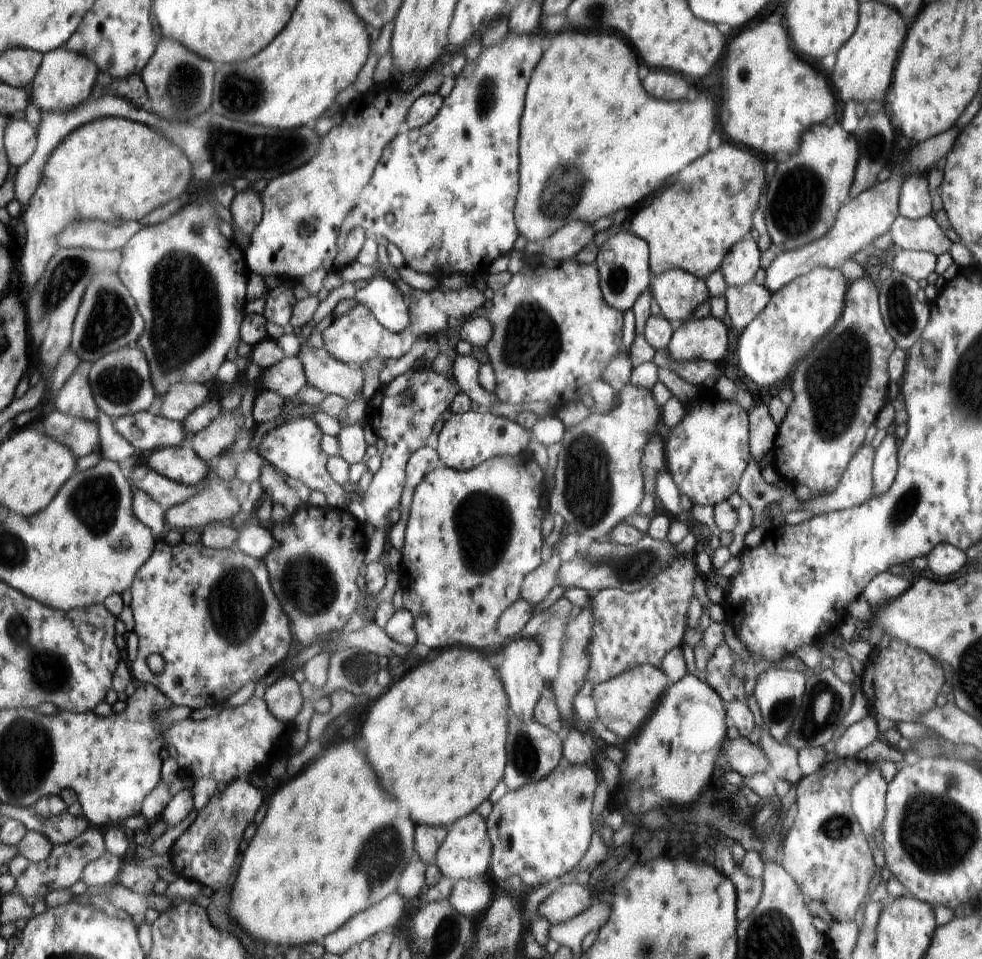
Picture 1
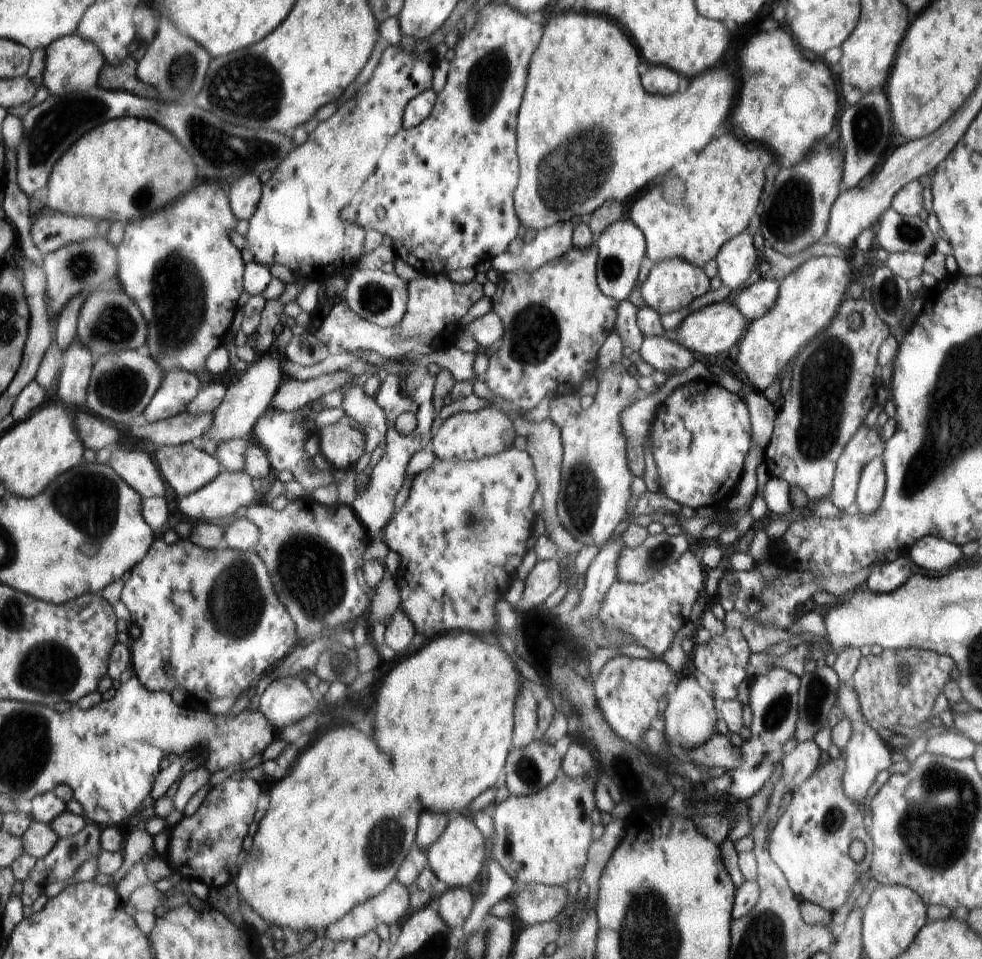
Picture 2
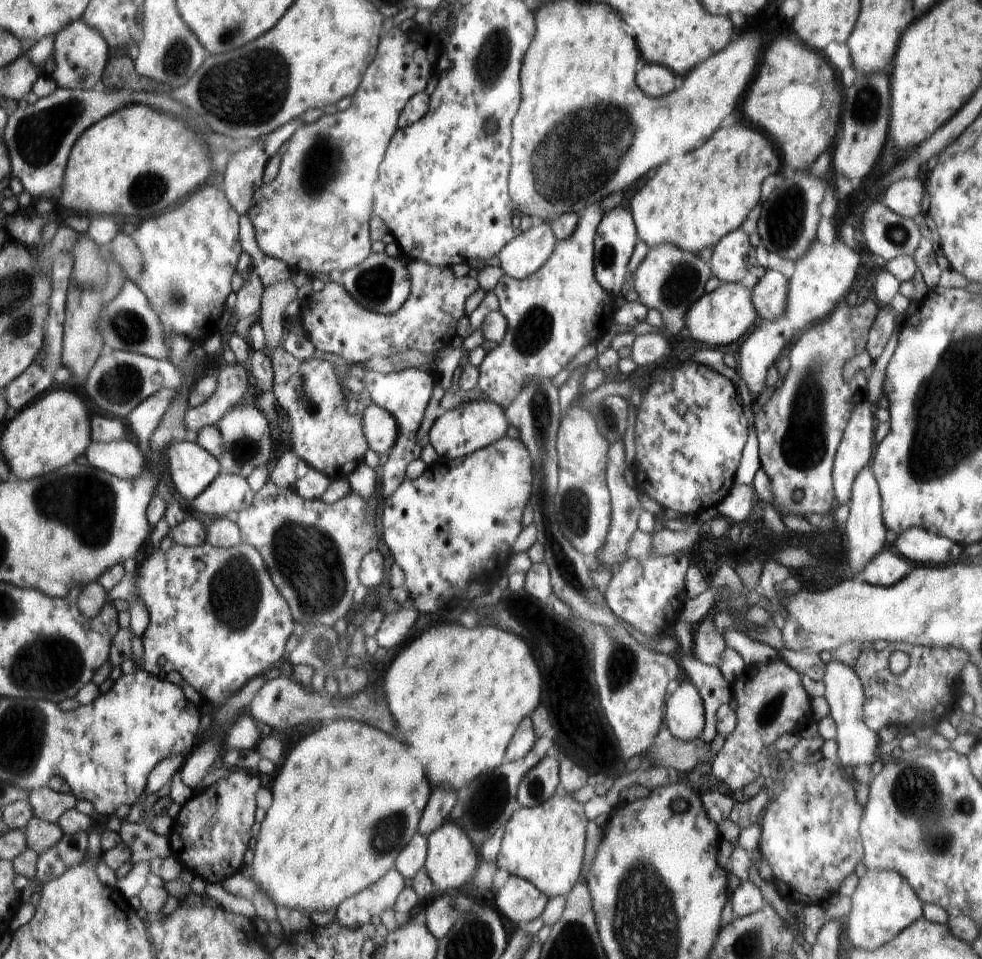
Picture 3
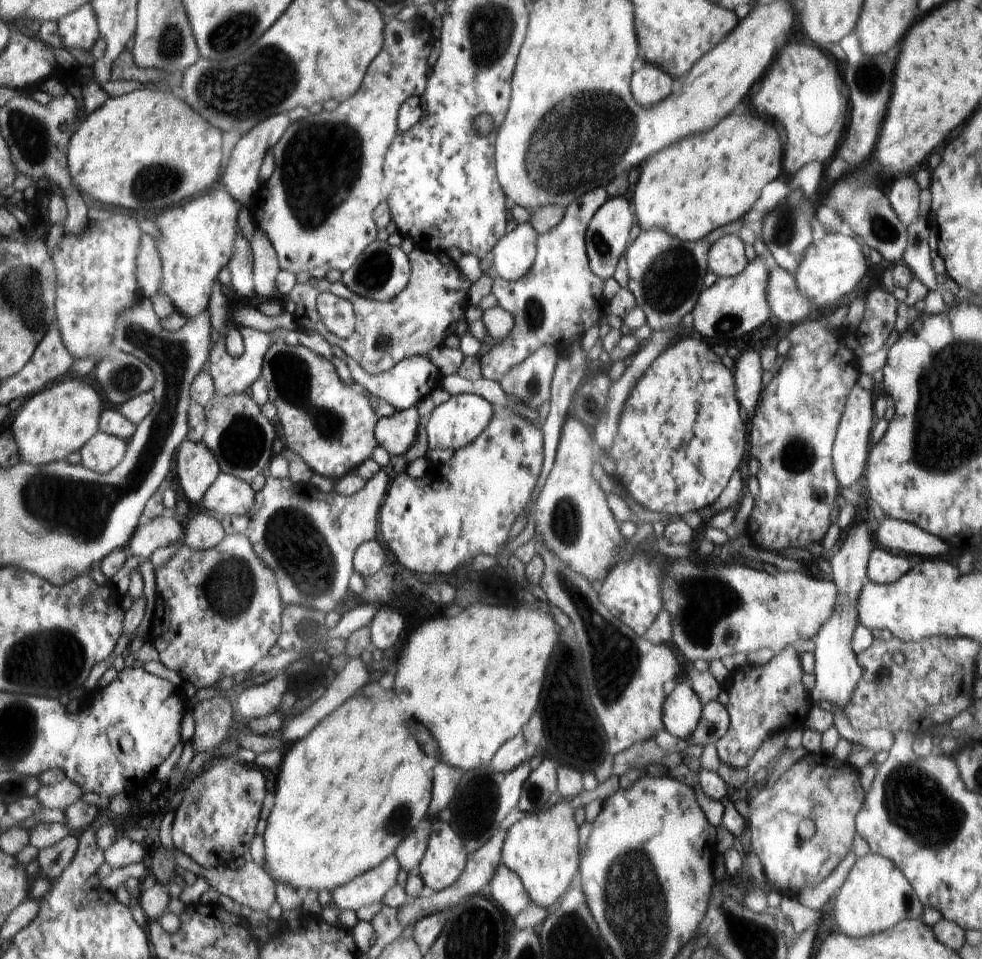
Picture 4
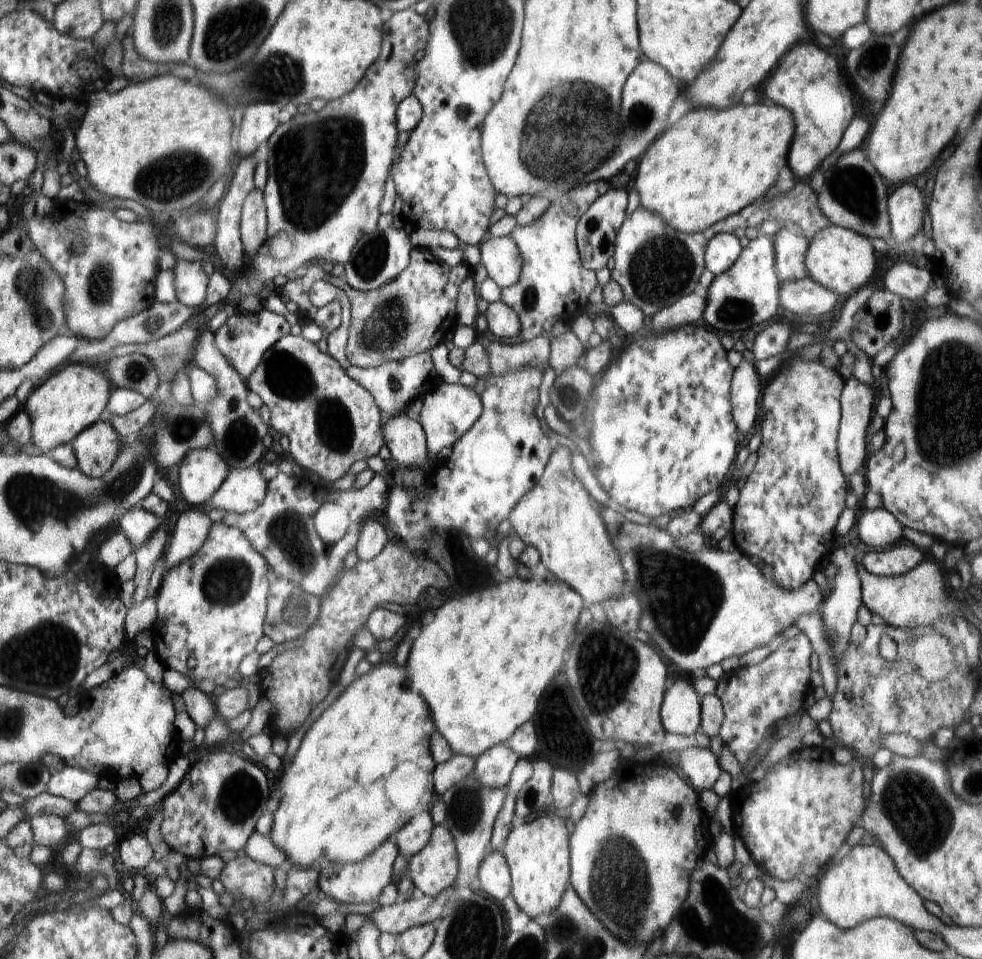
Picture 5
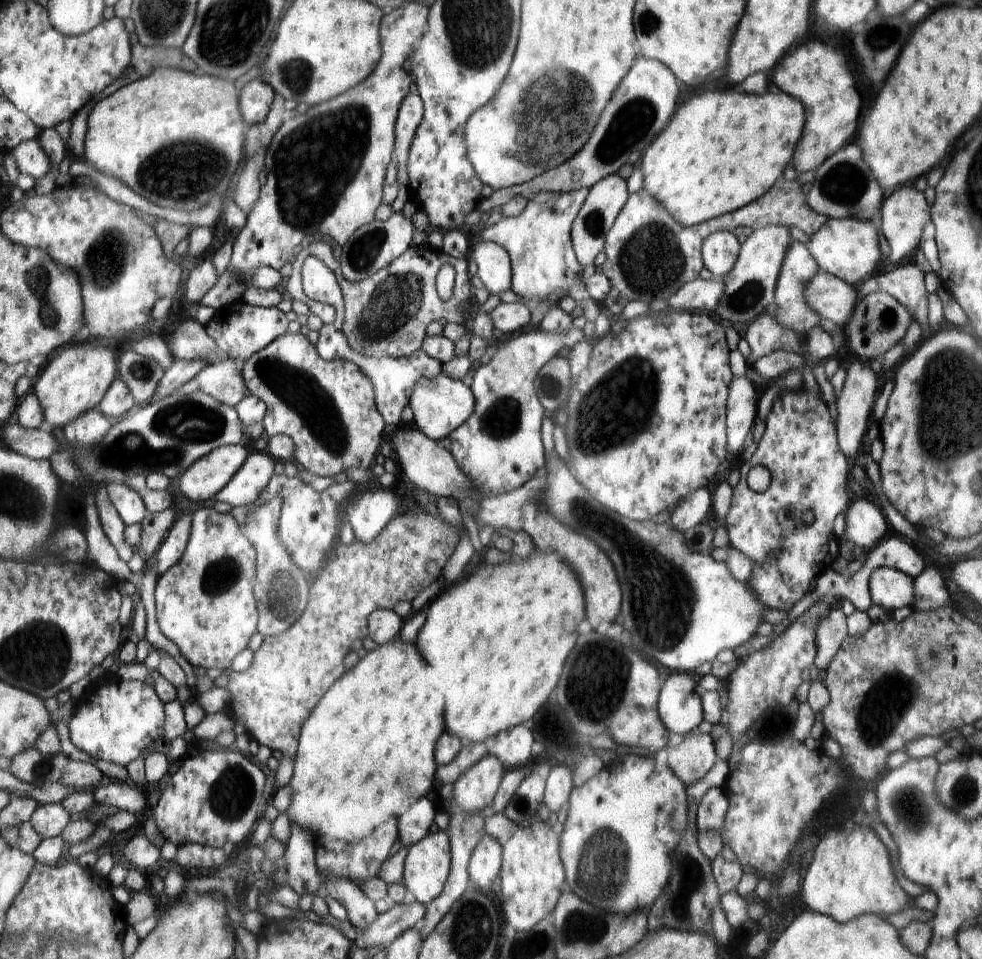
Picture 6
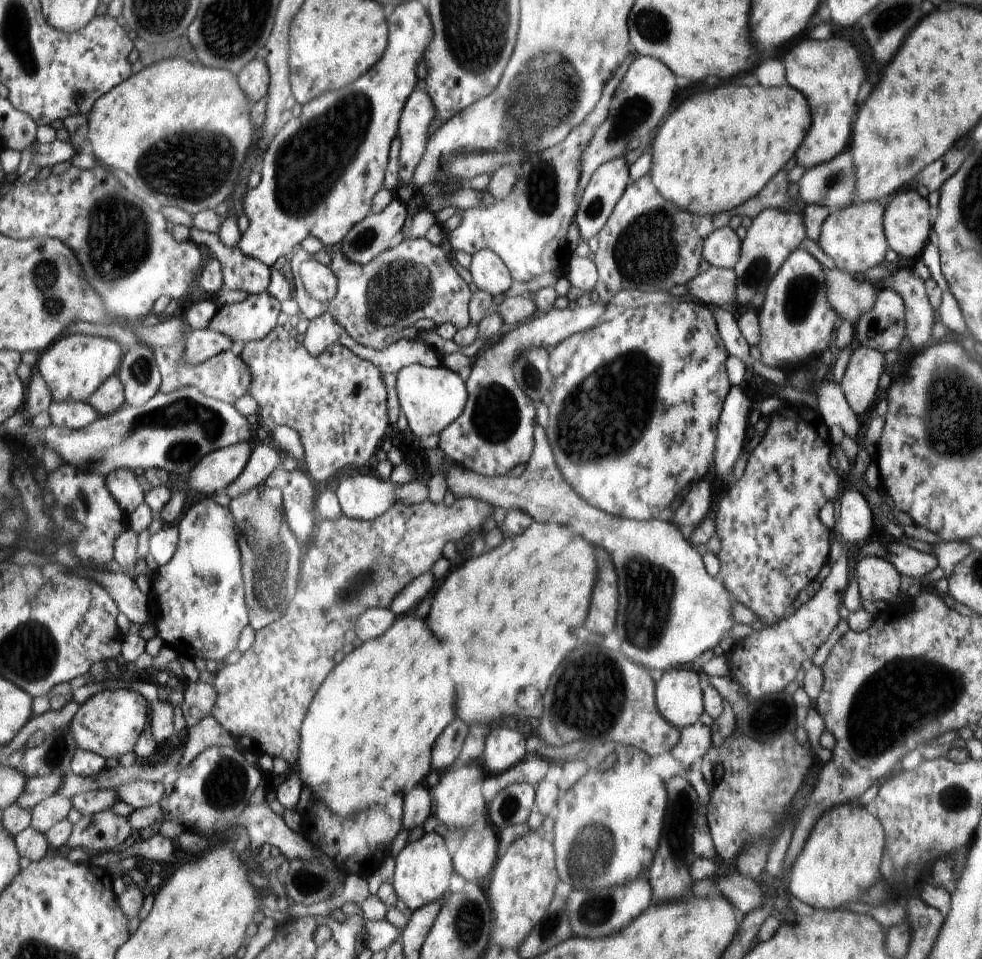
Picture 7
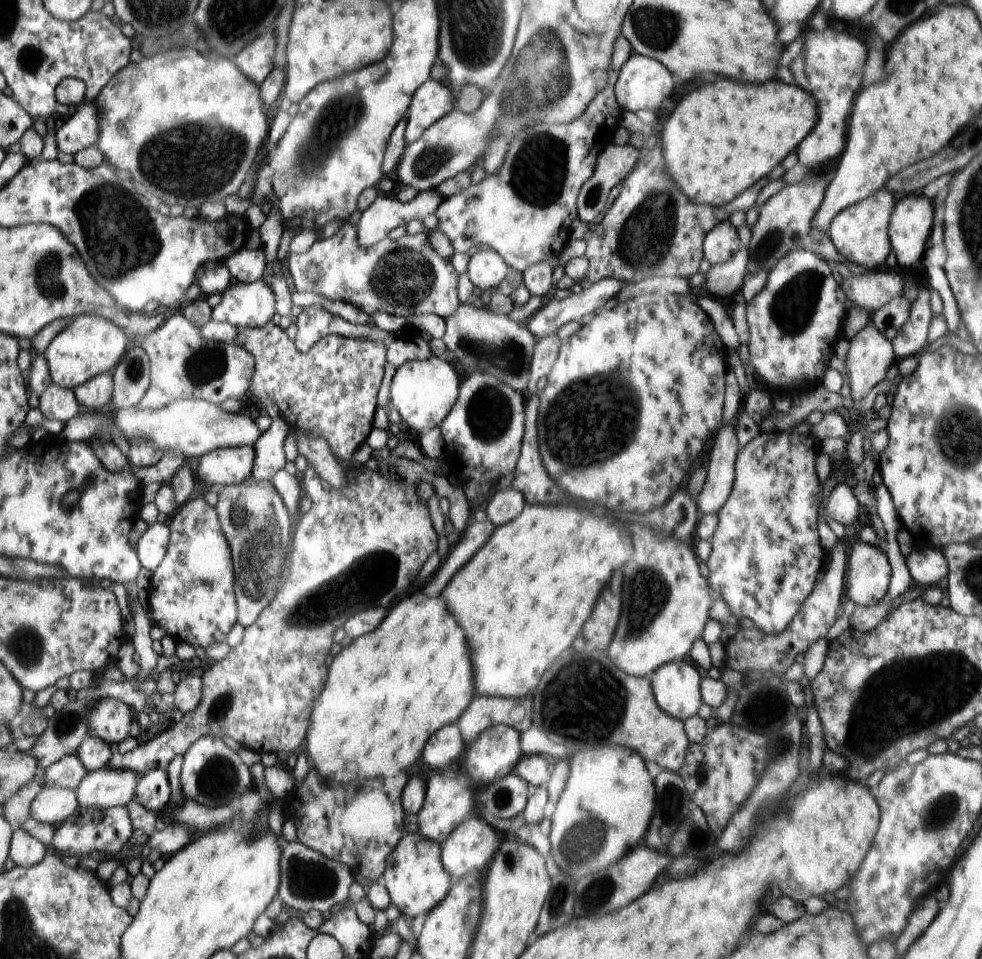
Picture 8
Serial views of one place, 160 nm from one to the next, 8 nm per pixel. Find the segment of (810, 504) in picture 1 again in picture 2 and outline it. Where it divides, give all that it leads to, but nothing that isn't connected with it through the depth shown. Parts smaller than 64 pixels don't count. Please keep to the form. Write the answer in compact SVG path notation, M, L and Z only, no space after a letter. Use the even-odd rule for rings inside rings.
M863 423L848 440L836 464L830 501L843 512L856 500L862 468L884 453L884 440L876 428Z

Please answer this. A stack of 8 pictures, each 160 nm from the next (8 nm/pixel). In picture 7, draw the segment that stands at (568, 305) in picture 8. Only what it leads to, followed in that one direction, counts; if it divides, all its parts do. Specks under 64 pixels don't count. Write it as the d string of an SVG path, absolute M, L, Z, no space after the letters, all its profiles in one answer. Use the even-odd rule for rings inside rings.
M592 302L586 308L572 304L564 310L554 308L547 313L542 312L542 316L532 317L530 322L505 329L503 338L478 356L469 378L465 380L469 400L464 412L439 434L437 447L446 457L465 469L487 477L514 475L512 468L529 462L535 445L536 406L518 384L513 364L527 349L560 345L573 334L582 334L590 329L605 309L604 303L598 302Z

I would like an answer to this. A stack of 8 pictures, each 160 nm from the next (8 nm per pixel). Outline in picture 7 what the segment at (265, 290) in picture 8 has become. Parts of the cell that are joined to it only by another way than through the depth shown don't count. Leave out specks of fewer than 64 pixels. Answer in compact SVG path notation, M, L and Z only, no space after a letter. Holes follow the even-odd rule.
M268 291L249 294L241 303L220 306L206 329L222 333L240 346L268 337L278 324L278 314L280 302Z

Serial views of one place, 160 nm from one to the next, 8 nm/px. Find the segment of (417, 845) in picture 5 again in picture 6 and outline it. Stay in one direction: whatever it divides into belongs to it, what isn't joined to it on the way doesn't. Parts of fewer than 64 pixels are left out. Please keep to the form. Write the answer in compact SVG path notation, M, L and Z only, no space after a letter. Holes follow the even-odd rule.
M427 798L418 800L397 819L398 840L408 848L420 842L434 827L436 809Z

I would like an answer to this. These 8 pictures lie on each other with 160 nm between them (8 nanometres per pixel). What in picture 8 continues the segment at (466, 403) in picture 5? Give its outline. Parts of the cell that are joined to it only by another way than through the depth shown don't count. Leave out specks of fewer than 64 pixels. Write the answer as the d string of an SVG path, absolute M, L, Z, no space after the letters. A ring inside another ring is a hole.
M433 354L423 361L408 361L394 373L390 385L391 408L396 408L404 422L417 430L418 434L424 434L430 429L438 427L445 420L457 404L460 396L463 379L458 377L454 368L448 361L438 360Z

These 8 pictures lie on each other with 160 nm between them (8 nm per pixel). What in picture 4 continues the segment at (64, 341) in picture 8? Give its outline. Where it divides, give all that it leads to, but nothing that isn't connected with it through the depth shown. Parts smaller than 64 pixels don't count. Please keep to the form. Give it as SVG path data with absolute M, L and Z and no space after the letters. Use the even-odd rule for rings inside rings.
M63 378L32 395L23 404L11 428L22 454L21 461L32 462L35 466L65 461L68 454L80 450L98 433L100 412L102 400L98 392L80 378Z

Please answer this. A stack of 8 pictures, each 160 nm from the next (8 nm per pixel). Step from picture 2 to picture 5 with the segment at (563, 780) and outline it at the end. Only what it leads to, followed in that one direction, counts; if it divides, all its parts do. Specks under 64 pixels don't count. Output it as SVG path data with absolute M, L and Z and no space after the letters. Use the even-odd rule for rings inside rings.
M551 809L531 818L516 828L512 828L504 844L503 855L508 859L510 873L513 875L514 900L522 913L530 919L539 915L553 913L560 905L562 894L568 888L570 875L570 840L564 820Z

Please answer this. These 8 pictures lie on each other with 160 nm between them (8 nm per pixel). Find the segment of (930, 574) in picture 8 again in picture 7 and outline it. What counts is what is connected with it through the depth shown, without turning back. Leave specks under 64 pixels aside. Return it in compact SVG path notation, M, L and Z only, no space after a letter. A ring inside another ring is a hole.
M902 543L887 544L886 559L897 568L900 575L910 578L924 576L938 565L934 555L922 553Z

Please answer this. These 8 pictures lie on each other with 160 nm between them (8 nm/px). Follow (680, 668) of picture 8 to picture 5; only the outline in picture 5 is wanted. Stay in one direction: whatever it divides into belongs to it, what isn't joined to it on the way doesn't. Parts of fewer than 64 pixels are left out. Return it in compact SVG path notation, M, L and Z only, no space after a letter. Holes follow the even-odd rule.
M676 680L665 695L661 720L671 734L691 736L700 728L700 698L696 690L683 680Z

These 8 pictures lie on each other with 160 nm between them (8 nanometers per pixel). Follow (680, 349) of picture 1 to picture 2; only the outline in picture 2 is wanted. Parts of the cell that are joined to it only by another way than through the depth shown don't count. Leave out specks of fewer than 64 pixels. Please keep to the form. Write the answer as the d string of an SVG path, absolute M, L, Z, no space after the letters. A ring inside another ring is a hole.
M731 297L723 302L709 304L696 312L692 311L676 331L668 331L665 337L680 342L687 350L698 352L702 356L716 356L730 350L742 338L744 328L747 328L745 315L738 310Z

